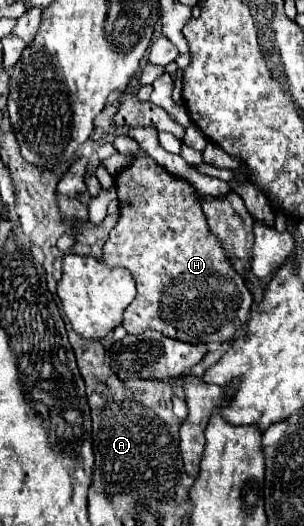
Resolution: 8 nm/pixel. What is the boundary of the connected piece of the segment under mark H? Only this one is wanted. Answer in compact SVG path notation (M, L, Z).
M139 150L133 160L129 162L127 168L123 168L121 172L117 172L115 176L115 188L117 188L117 196L119 196L119 222L117 226L109 232L109 238L103 246L103 262L107 266L121 266L125 270L131 272L135 284L137 284L137 296L135 300L127 306L125 310L125 318L123 318L123 328L127 330L127 334L143 334L147 330L157 330L169 338L175 338L175 340L181 340L181 342L193 342L193 344L211 344L211 342L227 342L231 340L237 330L247 322L249 314L251 314L251 306L253 306L253 294L251 290L247 288L245 280L231 268L229 262L225 262L223 258L223 250L219 246L219 240L209 232L209 226L207 226L207 218L201 210L201 198L195 196L195 188L189 184L189 182L183 182L181 178L169 174L161 164L157 164L151 156L147 156L143 150Z

